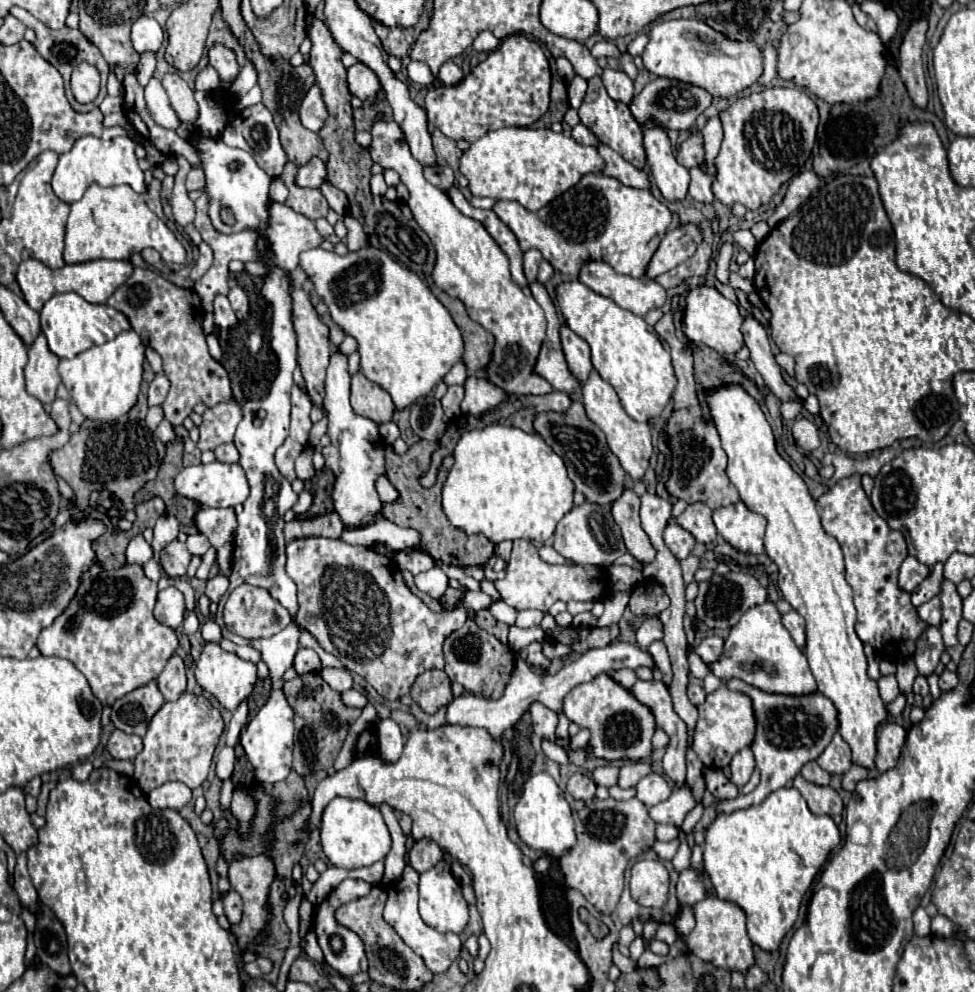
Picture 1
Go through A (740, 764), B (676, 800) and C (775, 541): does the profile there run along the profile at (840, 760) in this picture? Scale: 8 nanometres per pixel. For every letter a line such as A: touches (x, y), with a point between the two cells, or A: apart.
A: apart
B: apart
C: touches (848, 745)

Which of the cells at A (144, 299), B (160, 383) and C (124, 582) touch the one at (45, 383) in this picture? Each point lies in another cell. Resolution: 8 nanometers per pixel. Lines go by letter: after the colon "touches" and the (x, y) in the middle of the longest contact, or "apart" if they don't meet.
A: apart
B: apart
C: apart

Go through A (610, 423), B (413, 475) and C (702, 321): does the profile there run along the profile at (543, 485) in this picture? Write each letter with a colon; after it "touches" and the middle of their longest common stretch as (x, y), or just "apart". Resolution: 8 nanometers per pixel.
A: apart
B: touches (464, 531)
C: apart

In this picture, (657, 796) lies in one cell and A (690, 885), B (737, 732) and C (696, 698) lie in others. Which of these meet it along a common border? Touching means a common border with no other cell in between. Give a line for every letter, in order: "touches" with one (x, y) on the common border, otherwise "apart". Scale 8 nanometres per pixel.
A: apart
B: apart
C: apart

